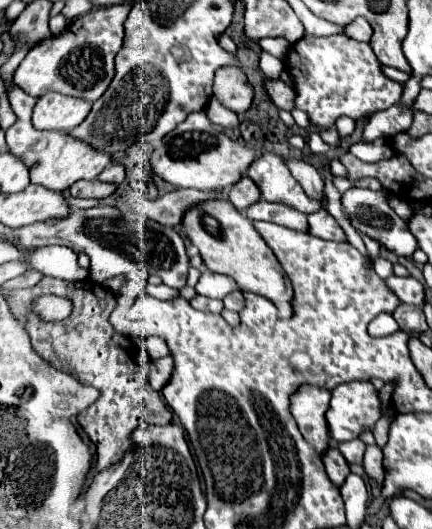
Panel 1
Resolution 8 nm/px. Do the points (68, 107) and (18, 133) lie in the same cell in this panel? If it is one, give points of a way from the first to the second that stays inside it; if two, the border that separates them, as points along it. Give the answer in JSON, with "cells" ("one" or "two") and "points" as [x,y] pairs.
{"cells":"two","points":[[38,99],[37,104],[35,104],[35,108],[33,108],[33,115],[31,118],[33,126],[41,132],[63,131],[68,133]]}

